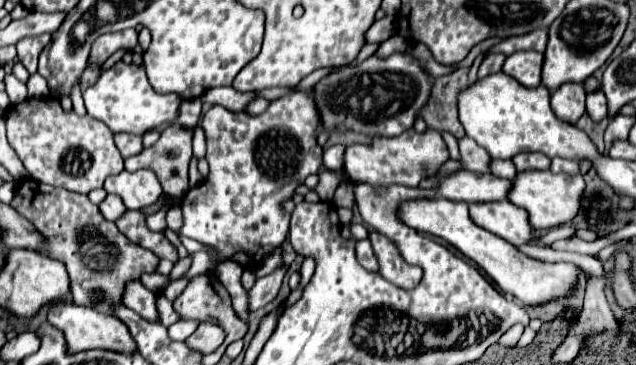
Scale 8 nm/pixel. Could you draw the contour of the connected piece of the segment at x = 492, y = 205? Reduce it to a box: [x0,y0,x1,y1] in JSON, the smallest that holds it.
[470,201,532,247]

